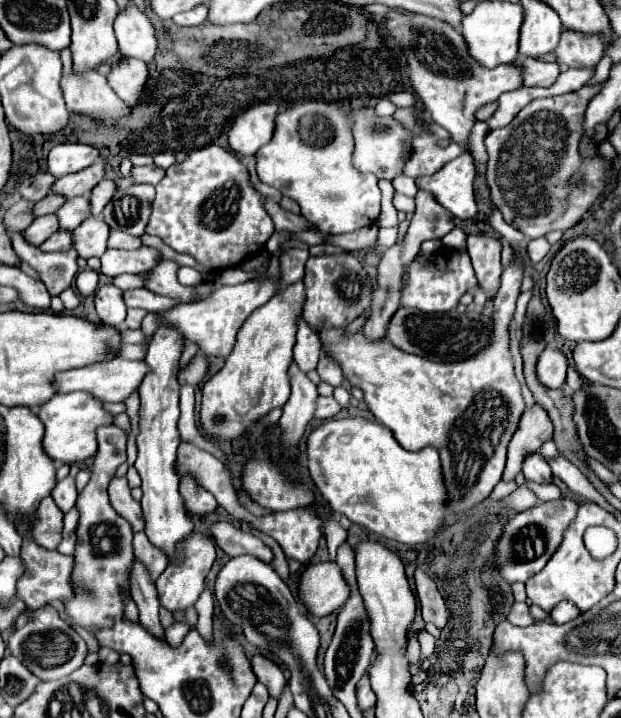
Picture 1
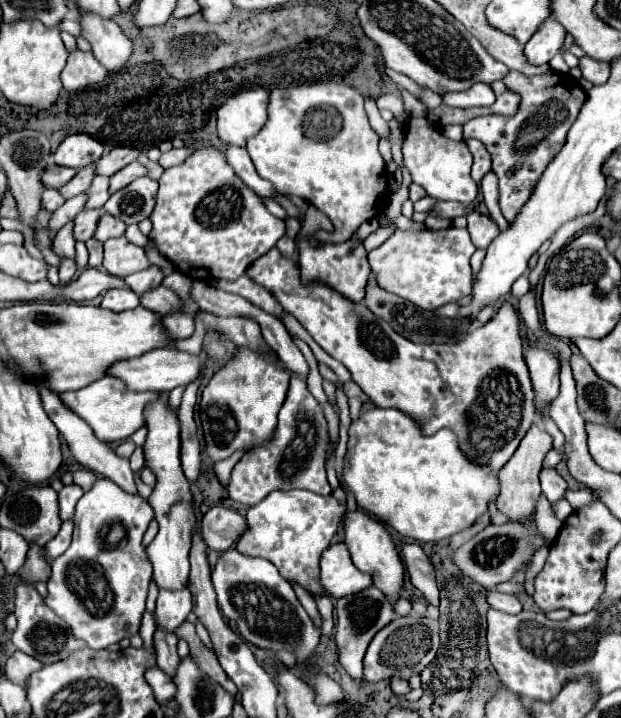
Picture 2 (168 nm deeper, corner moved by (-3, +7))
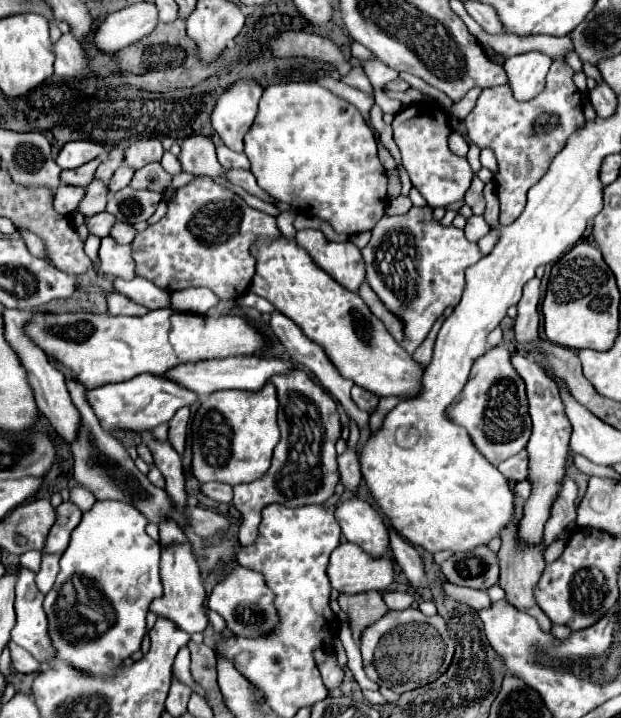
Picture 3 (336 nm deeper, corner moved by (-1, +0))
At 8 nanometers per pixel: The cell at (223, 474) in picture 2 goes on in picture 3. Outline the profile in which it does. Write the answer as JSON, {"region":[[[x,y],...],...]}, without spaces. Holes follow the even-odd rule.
{"region":[[[205,483],[199,487],[201,493],[217,503],[231,503],[233,499],[233,487],[227,483]]]}

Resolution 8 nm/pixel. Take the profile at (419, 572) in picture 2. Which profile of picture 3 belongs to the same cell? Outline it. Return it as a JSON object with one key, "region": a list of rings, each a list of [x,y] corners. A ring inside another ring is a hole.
{"region":[[[389,529],[389,539],[391,539],[389,547],[393,551],[397,565],[403,569],[403,573],[407,575],[407,579],[413,587],[421,587],[421,579],[423,579],[425,571],[423,571],[423,561],[419,557],[419,553],[405,537],[395,533],[395,529]]]}

